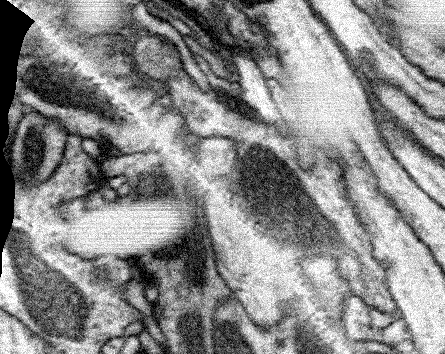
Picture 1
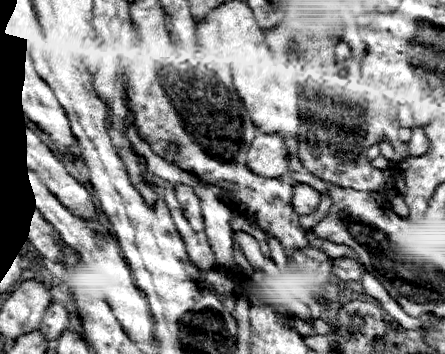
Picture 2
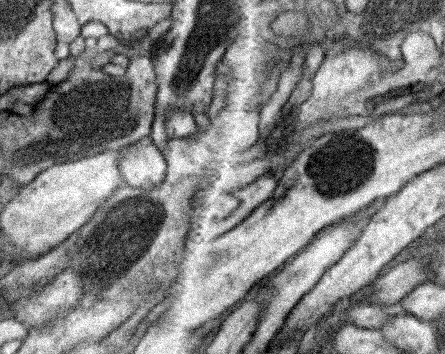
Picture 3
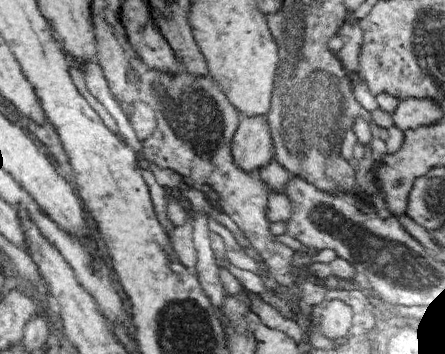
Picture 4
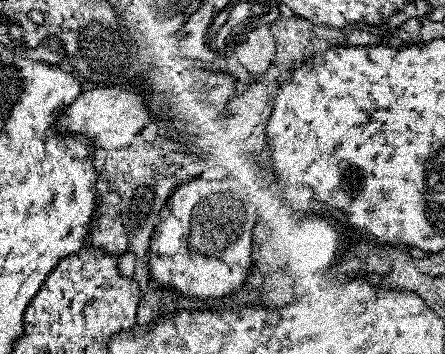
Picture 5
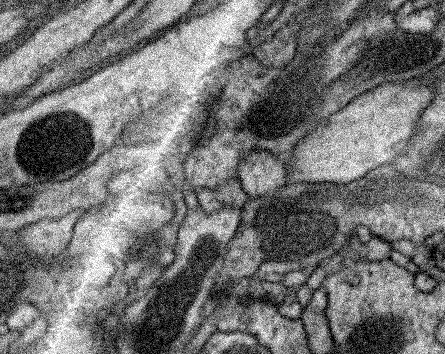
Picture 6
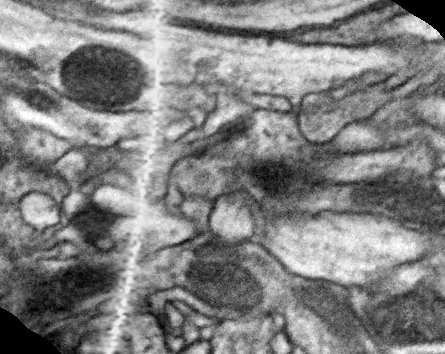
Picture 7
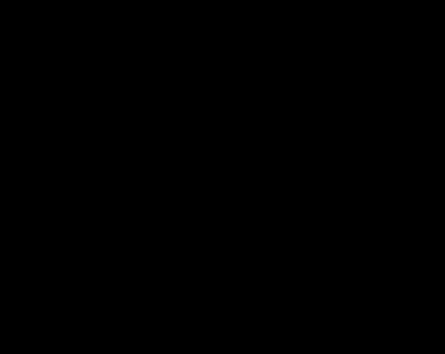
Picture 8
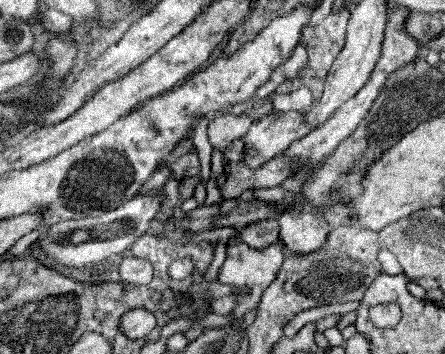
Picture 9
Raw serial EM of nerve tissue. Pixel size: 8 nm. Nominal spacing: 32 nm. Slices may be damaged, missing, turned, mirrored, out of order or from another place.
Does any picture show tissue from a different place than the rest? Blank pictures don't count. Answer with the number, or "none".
5

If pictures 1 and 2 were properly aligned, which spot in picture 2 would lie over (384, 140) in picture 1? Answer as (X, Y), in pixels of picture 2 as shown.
(83, 154)

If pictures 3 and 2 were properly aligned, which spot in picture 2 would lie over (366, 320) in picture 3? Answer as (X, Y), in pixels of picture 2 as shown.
(49, 323)

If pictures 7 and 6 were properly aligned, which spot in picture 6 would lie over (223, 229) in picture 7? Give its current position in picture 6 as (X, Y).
(262, 191)

